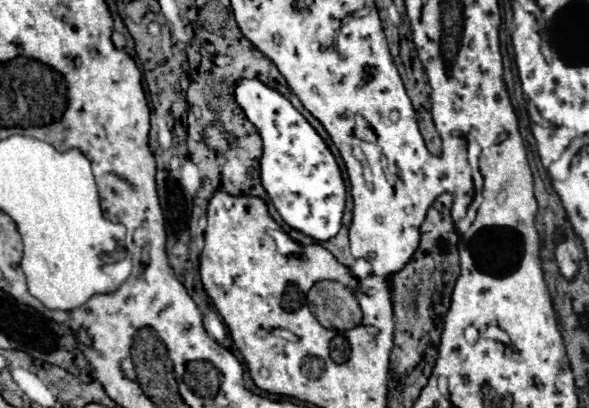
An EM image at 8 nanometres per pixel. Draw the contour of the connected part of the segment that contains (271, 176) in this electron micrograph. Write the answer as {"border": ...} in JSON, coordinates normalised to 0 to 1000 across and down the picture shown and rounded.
{"border":[[[407,191],[401,201],[397,235],[448,343],[448,377],[441,387],[445,456],[479,539],[492,559],[540,593],[567,583],[581,544],[587,461],[553,348],[475,225],[455,216],[441,196]]]}

